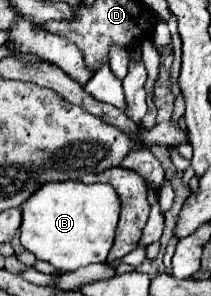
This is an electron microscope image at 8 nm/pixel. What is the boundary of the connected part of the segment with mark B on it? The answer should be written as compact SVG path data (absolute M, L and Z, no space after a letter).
M45 182L23 202L21 244L33 252L37 260L45 260L63 272L77 270L87 264L105 262L119 220L119 198L107 184Z

